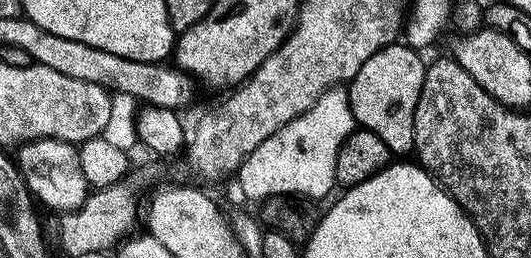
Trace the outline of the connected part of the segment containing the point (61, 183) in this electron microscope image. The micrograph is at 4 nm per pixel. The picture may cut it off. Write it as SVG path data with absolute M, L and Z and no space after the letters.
M43 138L39 142L28 142L18 147L17 165L22 171L28 188L40 203L44 202L51 210L56 210L56 215L62 216L73 213L82 208L89 195L89 187L85 180L85 168L81 168L80 147L74 142L62 142L52 138Z

